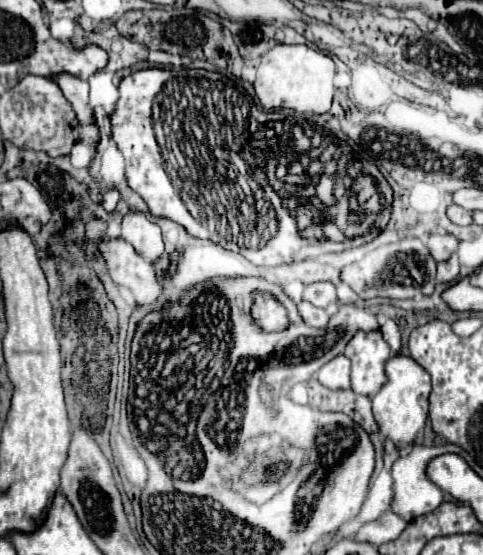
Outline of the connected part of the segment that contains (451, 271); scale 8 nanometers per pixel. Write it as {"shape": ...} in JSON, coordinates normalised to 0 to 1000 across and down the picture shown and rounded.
{"shape":[[[936,459],[932,470],[907,474],[907,506],[911,510],[940,510],[948,503],[948,492],[952,492],[952,474],[948,474],[944,459]]]}

